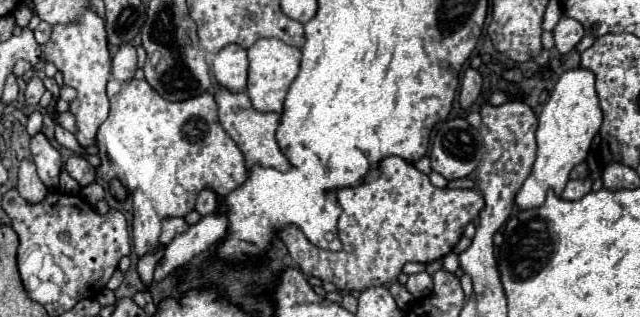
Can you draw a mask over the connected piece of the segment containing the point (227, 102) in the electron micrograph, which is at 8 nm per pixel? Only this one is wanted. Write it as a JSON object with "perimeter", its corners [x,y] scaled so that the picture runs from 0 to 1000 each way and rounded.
{"perimeter":[[[347,278],[344,297],[338,297],[338,322],[344,334],[341,379],[344,379],[347,404],[353,410],[353,423],[369,448],[369,461],[381,486],[384,536],[391,536],[394,524],[413,524],[413,530],[431,530],[438,543],[450,543],[456,530],[453,511],[447,505],[447,492],[441,486],[441,473],[434,467],[434,448],[431,448],[434,379],[441,372],[438,360],[425,360],[425,353],[409,360],[409,353],[400,353],[391,334],[391,309],[381,290],[363,297],[363,290],[350,284],[350,278]]]}

